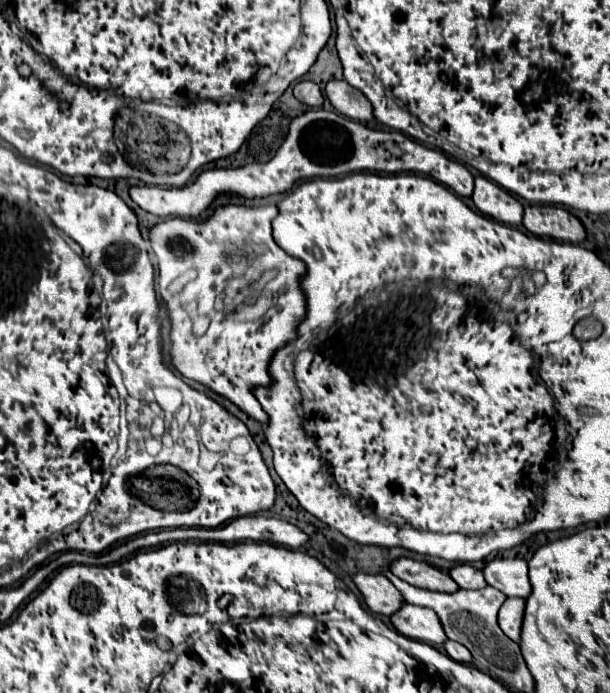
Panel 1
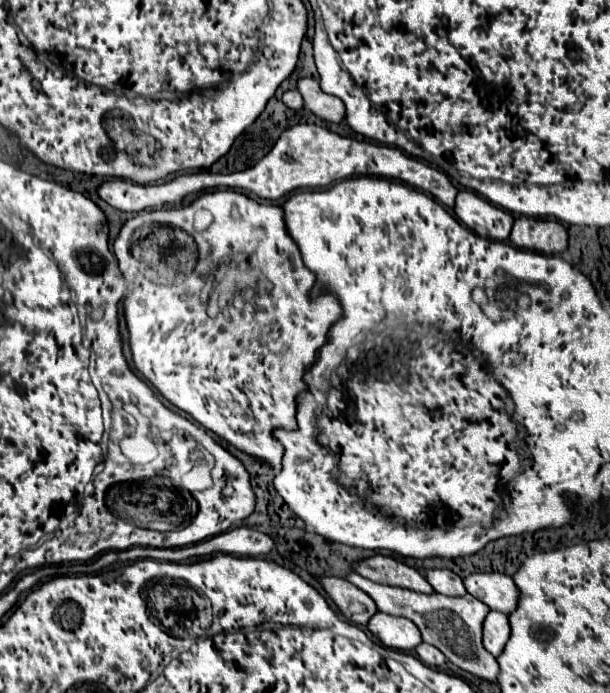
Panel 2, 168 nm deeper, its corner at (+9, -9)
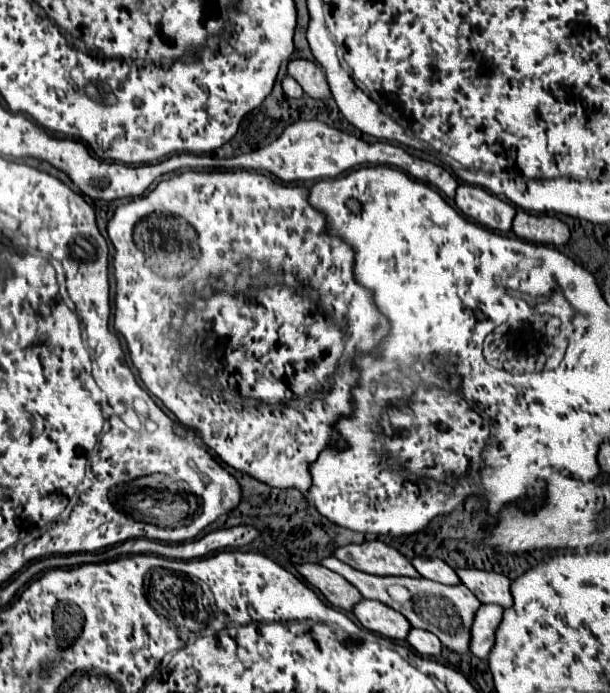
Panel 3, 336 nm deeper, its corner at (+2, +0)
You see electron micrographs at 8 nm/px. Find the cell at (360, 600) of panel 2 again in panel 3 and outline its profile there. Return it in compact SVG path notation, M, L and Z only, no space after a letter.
M305 563L305 565L295 565L297 573L301 575L301 579L305 579L305 583L309 583L313 589L321 591L325 595L325 599L345 611L351 611L353 605L357 601L361 601L361 593L347 583L341 575L321 567L321 565L313 565L313 563Z

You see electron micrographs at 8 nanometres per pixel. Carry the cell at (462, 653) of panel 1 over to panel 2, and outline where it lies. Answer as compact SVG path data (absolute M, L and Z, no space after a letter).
M424 642L416 648L416 652L418 652L418 658L428 666L436 666L438 668L438 666L442 666L446 662L446 656L438 648L434 648L430 644L424 644Z

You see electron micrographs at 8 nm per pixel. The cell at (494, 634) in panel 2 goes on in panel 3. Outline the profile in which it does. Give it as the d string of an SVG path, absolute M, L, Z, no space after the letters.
M481 605L473 619L473 631L469 641L471 655L479 659L487 659L493 643L495 643L495 629L499 627L503 617L503 607L497 605Z

